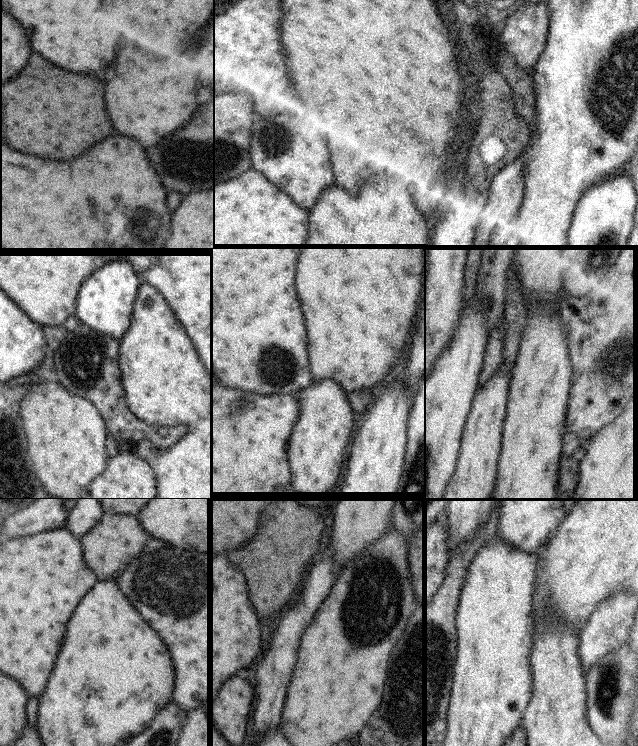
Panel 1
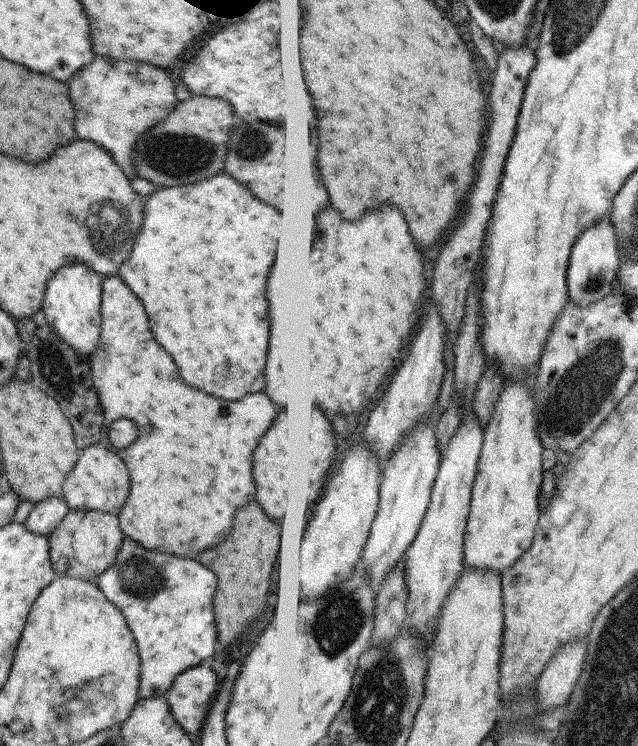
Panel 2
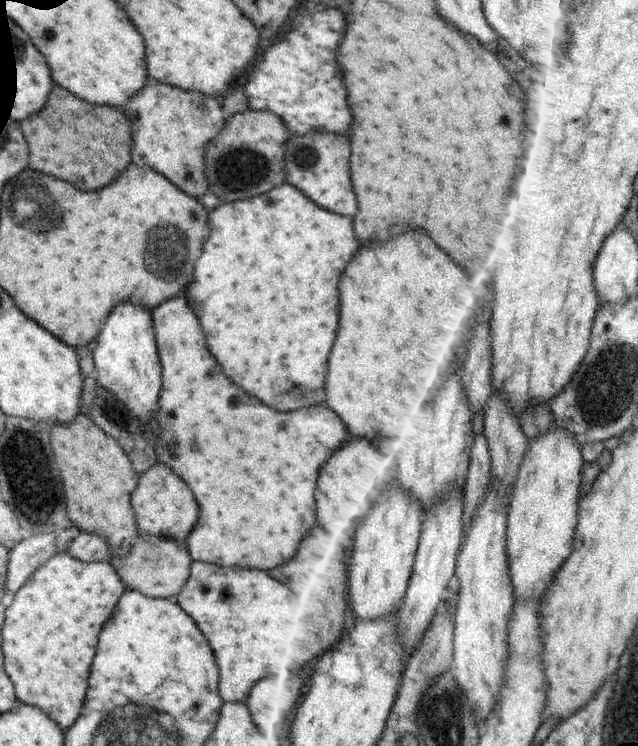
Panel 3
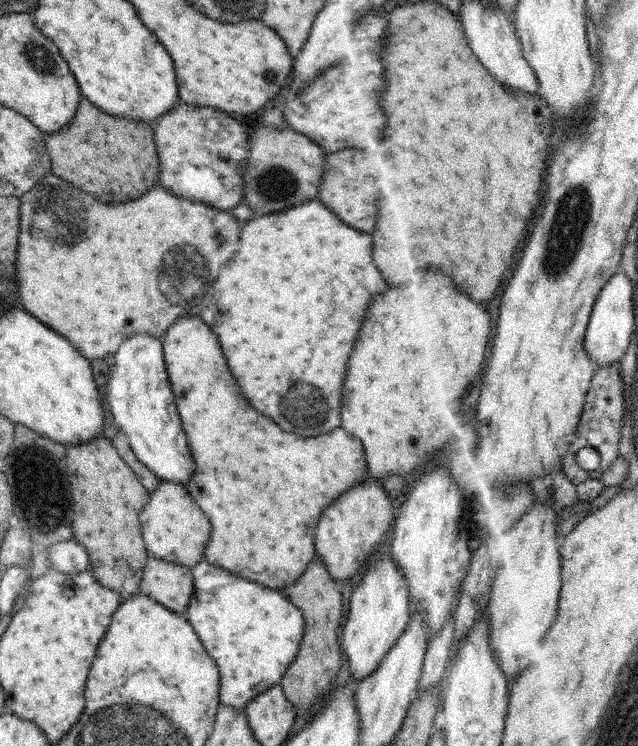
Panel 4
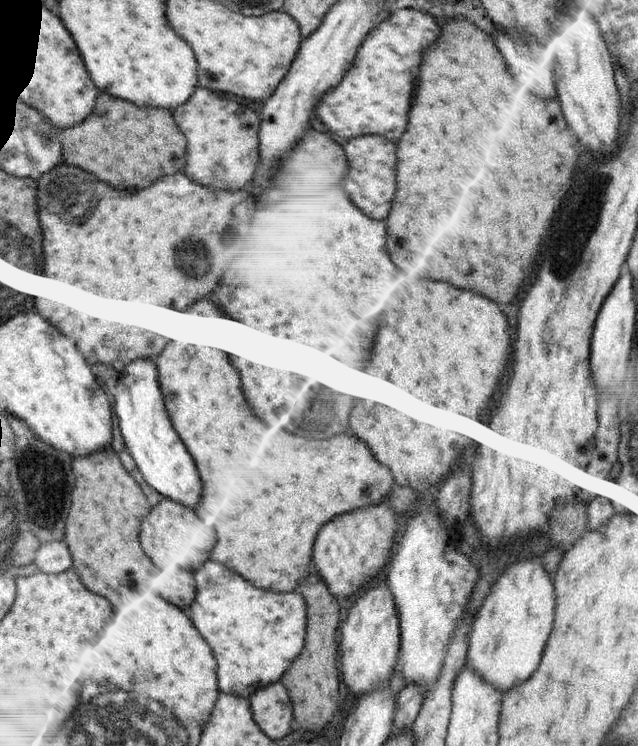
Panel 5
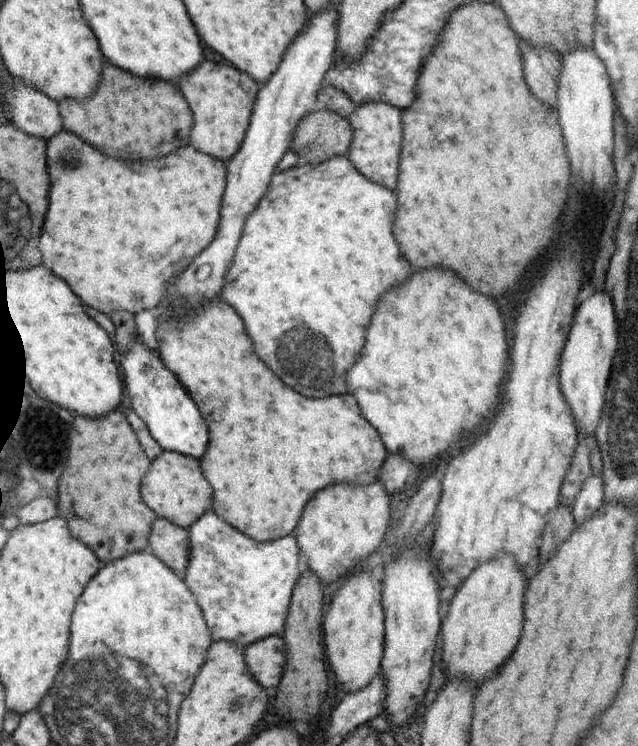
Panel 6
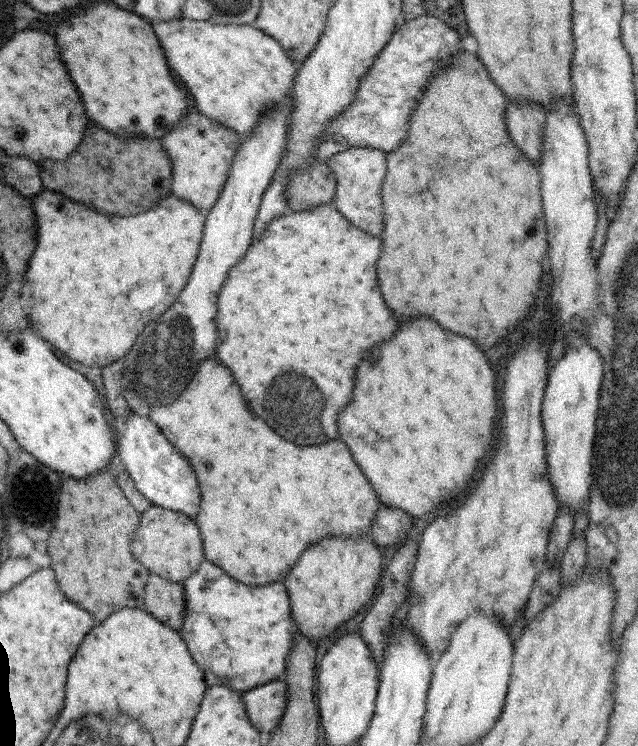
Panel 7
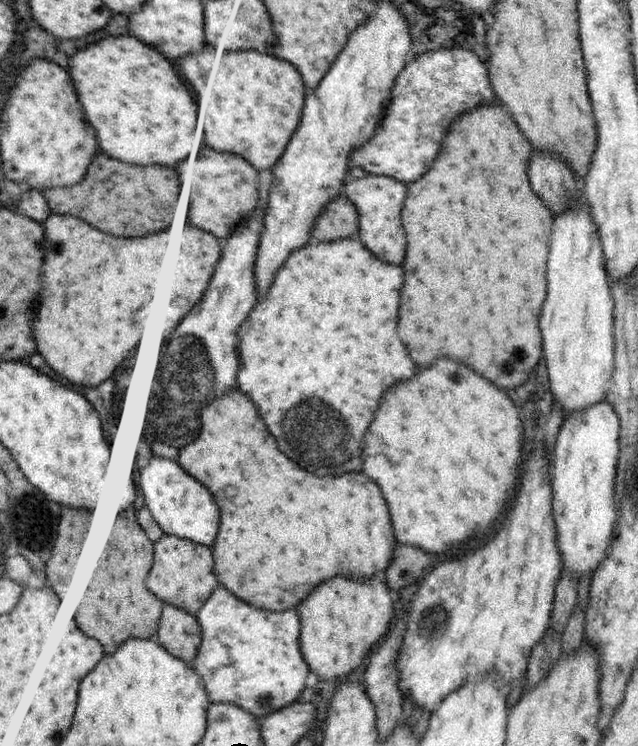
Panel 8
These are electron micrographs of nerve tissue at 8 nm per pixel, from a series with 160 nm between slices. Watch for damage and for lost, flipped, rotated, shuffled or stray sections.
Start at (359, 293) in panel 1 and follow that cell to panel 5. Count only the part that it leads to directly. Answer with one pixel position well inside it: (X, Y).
(438, 360)

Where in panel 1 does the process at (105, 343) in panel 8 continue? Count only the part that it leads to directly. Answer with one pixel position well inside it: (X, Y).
(111, 202)

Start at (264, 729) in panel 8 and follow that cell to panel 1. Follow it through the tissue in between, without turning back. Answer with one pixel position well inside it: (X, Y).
(230, 712)

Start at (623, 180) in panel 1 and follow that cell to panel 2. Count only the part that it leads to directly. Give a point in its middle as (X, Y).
(592, 271)

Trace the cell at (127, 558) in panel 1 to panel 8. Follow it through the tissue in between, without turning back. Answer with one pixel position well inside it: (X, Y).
(179, 632)

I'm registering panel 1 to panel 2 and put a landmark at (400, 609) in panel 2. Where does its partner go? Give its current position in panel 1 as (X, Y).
(431, 611)

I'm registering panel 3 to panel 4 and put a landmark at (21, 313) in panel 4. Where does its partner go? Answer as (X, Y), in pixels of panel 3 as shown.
(12, 312)

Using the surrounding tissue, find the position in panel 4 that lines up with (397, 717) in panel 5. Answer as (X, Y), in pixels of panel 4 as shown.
(400, 729)

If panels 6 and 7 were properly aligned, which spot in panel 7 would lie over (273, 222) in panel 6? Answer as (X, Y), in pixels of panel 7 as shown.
(252, 265)

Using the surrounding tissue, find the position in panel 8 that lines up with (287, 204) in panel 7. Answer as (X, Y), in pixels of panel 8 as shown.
(300, 226)

